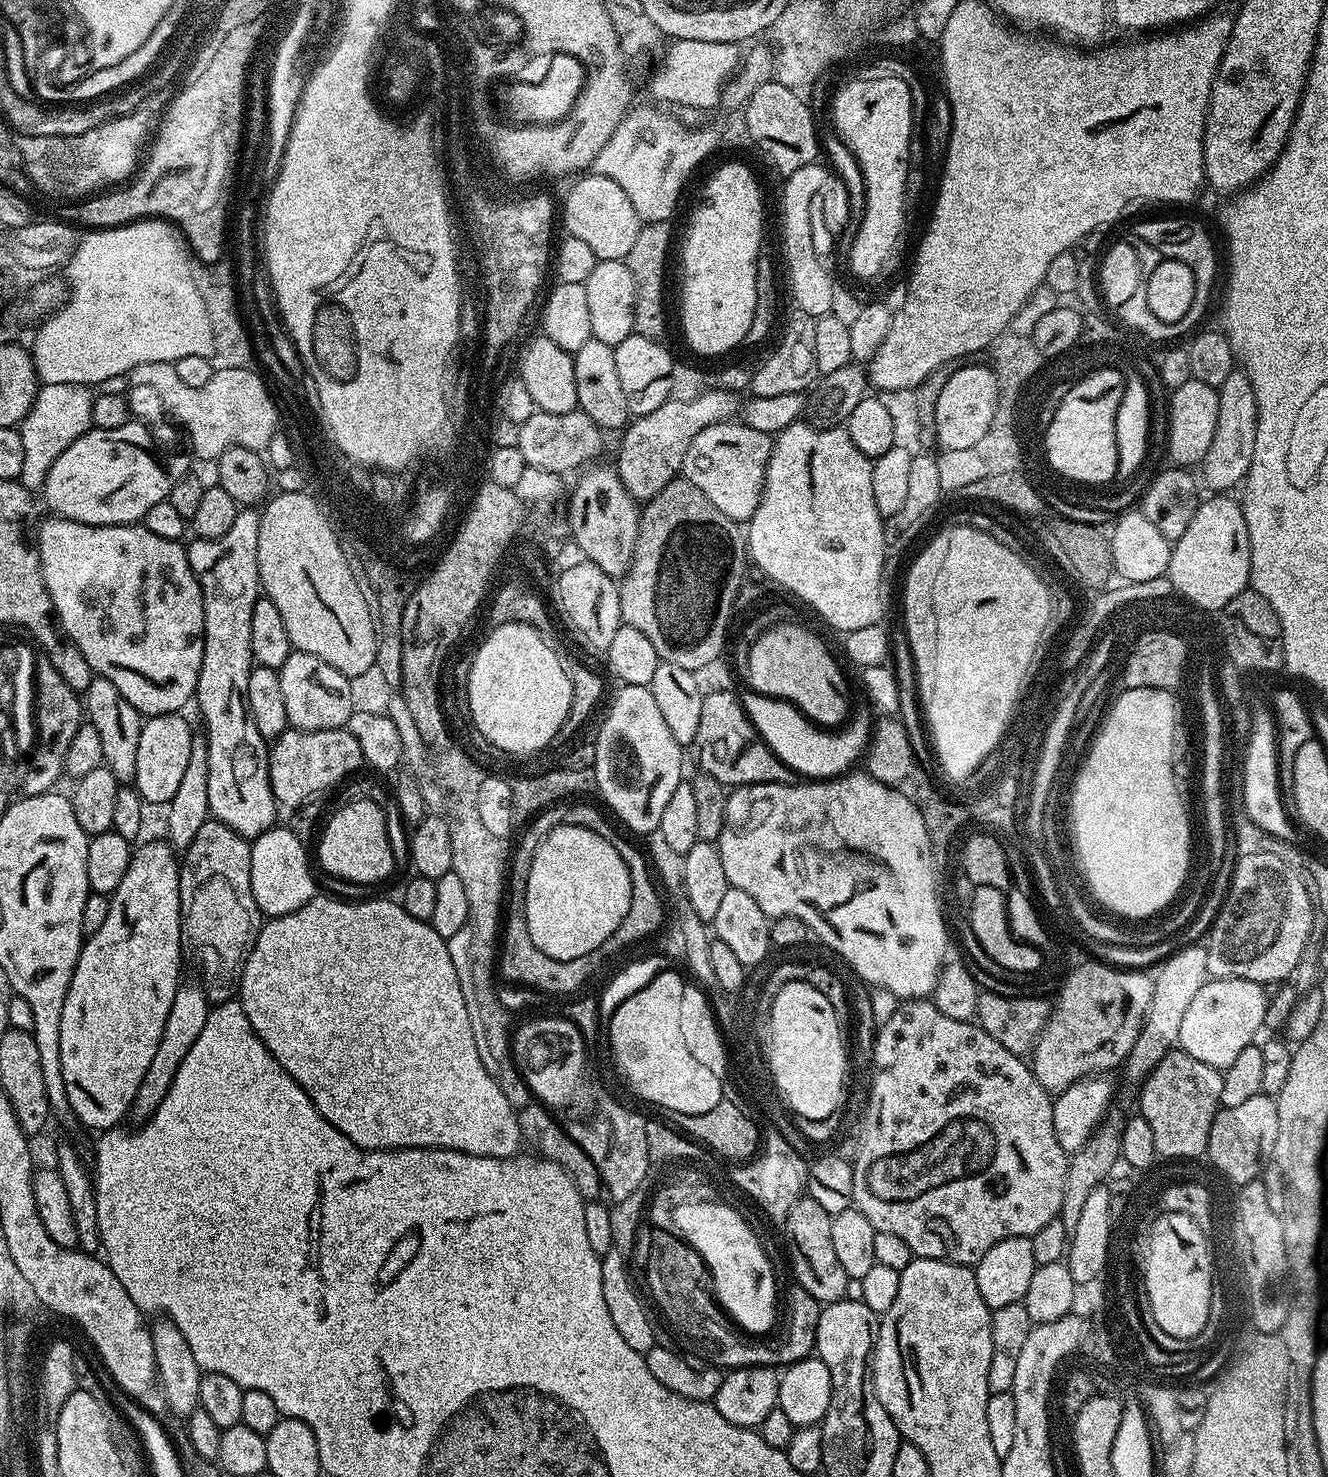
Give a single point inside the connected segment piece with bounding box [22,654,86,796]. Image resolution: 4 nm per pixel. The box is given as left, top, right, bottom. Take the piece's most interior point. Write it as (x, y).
(59, 712)

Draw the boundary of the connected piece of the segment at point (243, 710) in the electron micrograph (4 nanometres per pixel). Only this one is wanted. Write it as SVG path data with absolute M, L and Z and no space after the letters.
M244 506L239 509L234 518L234 523L230 525L230 530L226 530L226 534L222 534L222 538L214 538L213 540L193 539L193 544L187 545L188 561L194 570L194 574L200 583L202 590L202 602L204 603L204 653L202 654L202 670L198 674L198 682L196 683L196 695L194 704L200 707L200 716L204 719L206 735L208 738L208 757L210 758L210 806L209 813L215 819L221 820L226 826L230 826L230 830L234 830L239 836L247 836L255 838L261 836L266 830L270 830L276 823L276 811L278 805L272 787L270 786L270 778L268 777L268 749L264 736L258 734L258 726L254 726L252 715L248 712L248 679L254 667L252 659L252 647L250 646L250 614L254 614L254 602L261 599L262 589L260 587L260 575L258 574L258 526L260 525L260 512L255 507Z

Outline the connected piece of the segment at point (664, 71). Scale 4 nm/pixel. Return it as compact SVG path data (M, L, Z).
M672 40L660 69L652 78L648 92L661 105L681 104L684 108L712 108L721 99L725 84L736 75L742 64L742 52L726 42L698 42L697 40Z

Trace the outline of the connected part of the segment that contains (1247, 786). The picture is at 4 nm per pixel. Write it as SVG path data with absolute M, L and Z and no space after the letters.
M1251 709L1251 728L1246 737L1248 749L1244 752L1244 804L1246 813L1260 829L1281 842L1292 842L1296 836L1297 825L1288 821L1288 812L1284 809L1284 800L1280 797L1280 775L1282 769L1278 763L1278 724L1271 711Z

